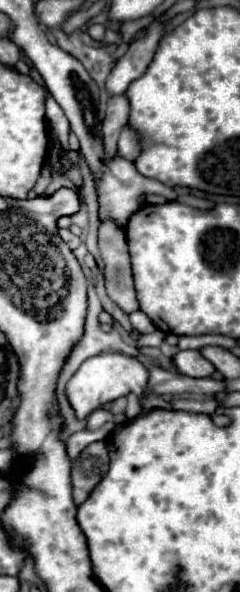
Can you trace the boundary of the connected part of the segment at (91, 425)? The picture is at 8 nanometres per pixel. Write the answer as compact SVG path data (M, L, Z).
M99 408L99 410L95 410L95 412L87 418L85 430L95 432L95 430L99 430L103 424L107 424L107 422L113 422L113 414L111 414L107 408Z

